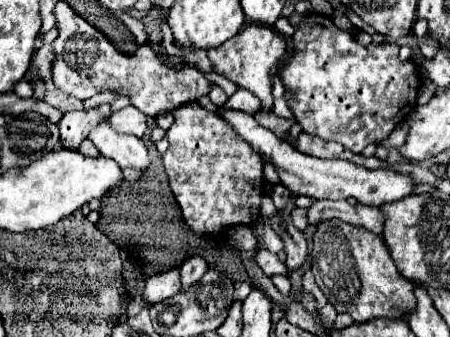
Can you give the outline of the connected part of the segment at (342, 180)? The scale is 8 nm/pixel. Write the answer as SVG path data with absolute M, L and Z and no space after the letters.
M219 110L219 116L229 122L233 126L233 130L251 144L251 148L265 160L271 162L277 170L277 174L281 176L281 182L285 188L289 188L295 194L303 194L303 196L311 196L311 198L329 198L329 200L345 200L345 198L355 198L361 204L369 204L369 206L383 206L387 202L395 202L401 200L405 196L413 194L413 188L417 186L417 182L413 180L411 174L403 174L391 168L363 168L357 166L353 162L347 160L321 160L321 158L313 158L309 154L301 154L299 150L291 148L285 140L277 138L271 130L263 128L257 124L257 120L245 112L237 112L237 110Z

